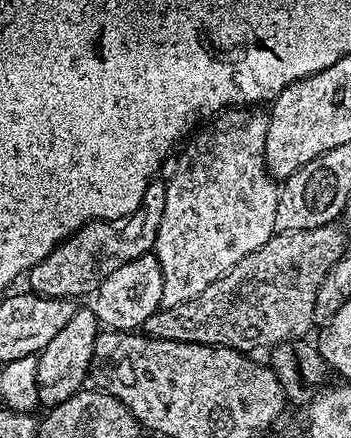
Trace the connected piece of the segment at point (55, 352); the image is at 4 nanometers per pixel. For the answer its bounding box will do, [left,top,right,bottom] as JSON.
[37,307,100,409]

